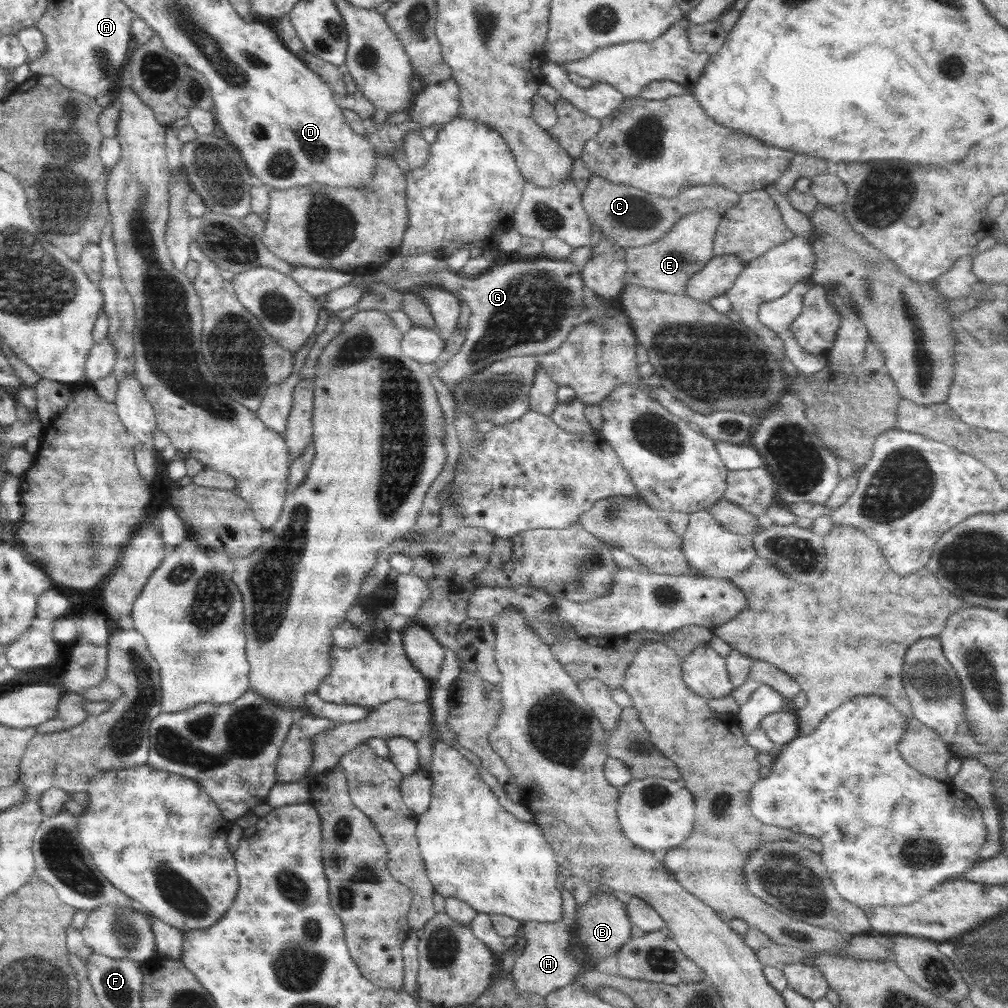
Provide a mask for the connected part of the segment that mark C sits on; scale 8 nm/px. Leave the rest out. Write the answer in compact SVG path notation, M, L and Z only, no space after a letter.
M593 174L581 197L589 219L601 230L602 237L624 248L641 247L659 241L679 218L689 212L710 209L722 215L725 210L738 204L739 200L740 194L718 185L686 187L675 197L666 198L632 186L612 184Z

